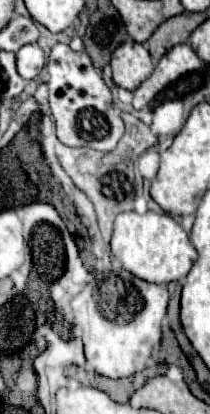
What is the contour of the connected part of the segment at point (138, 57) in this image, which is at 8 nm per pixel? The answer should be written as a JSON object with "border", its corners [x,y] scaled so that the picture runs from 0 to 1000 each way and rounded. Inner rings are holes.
{"border":[[[619,92],[543,121],[524,159],[543,198],[600,217],[648,217],[733,169],[714,126],[686,116],[686,106]]]}

